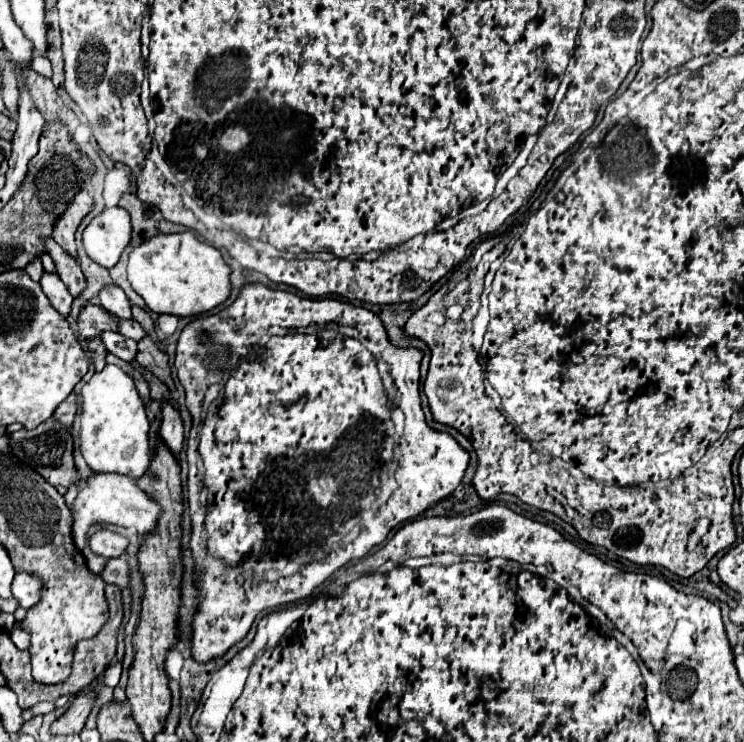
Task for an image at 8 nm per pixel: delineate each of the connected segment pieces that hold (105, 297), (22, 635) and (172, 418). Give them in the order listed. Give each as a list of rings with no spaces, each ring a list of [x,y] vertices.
[[[106,286],[100,292],[100,304],[102,304],[104,310],[114,314],[116,318],[122,318],[122,320],[132,318],[130,300],[126,298],[126,294],[124,294],[124,290],[120,286]]]
[[[14,622],[14,626],[12,626],[12,642],[16,644],[18,650],[28,650],[28,646],[30,646],[30,632],[20,628],[18,622]]]
[[[162,402],[162,426],[160,426],[160,438],[164,444],[168,444],[168,450],[174,454],[178,460],[182,444],[184,444],[184,428],[182,428],[182,418],[178,410],[172,408],[170,402]]]

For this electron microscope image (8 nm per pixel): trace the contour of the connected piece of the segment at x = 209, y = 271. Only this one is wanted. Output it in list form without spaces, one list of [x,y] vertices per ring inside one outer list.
[[[192,232],[158,234],[142,242],[130,254],[128,282],[152,312],[182,318],[198,316],[220,306],[228,300],[232,290],[230,266],[224,262],[222,254]]]

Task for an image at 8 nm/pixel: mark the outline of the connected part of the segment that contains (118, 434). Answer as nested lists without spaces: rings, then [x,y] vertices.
[[[118,366],[96,372],[82,388],[82,456],[96,474],[122,474],[138,480],[150,468],[148,418],[134,380]]]

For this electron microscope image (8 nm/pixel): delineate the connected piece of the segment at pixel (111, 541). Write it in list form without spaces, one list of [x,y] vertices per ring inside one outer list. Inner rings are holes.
[[[100,528],[96,534],[90,536],[88,546],[92,548],[92,552],[96,552],[104,558],[120,558],[128,548],[128,538],[112,532],[112,530]]]

